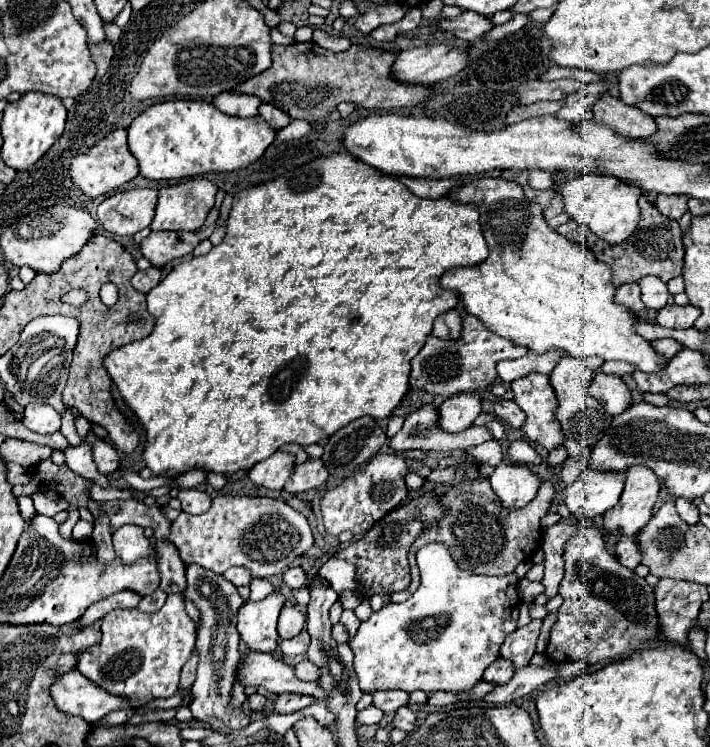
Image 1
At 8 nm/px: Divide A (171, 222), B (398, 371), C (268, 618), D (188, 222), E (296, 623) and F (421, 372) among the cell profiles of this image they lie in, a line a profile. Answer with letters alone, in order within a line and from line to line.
A D
B
C
E
F

